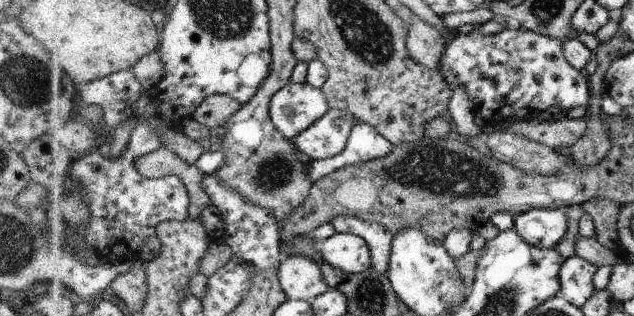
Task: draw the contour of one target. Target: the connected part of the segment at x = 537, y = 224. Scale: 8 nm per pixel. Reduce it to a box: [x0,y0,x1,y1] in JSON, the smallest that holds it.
[513,208,567,248]

